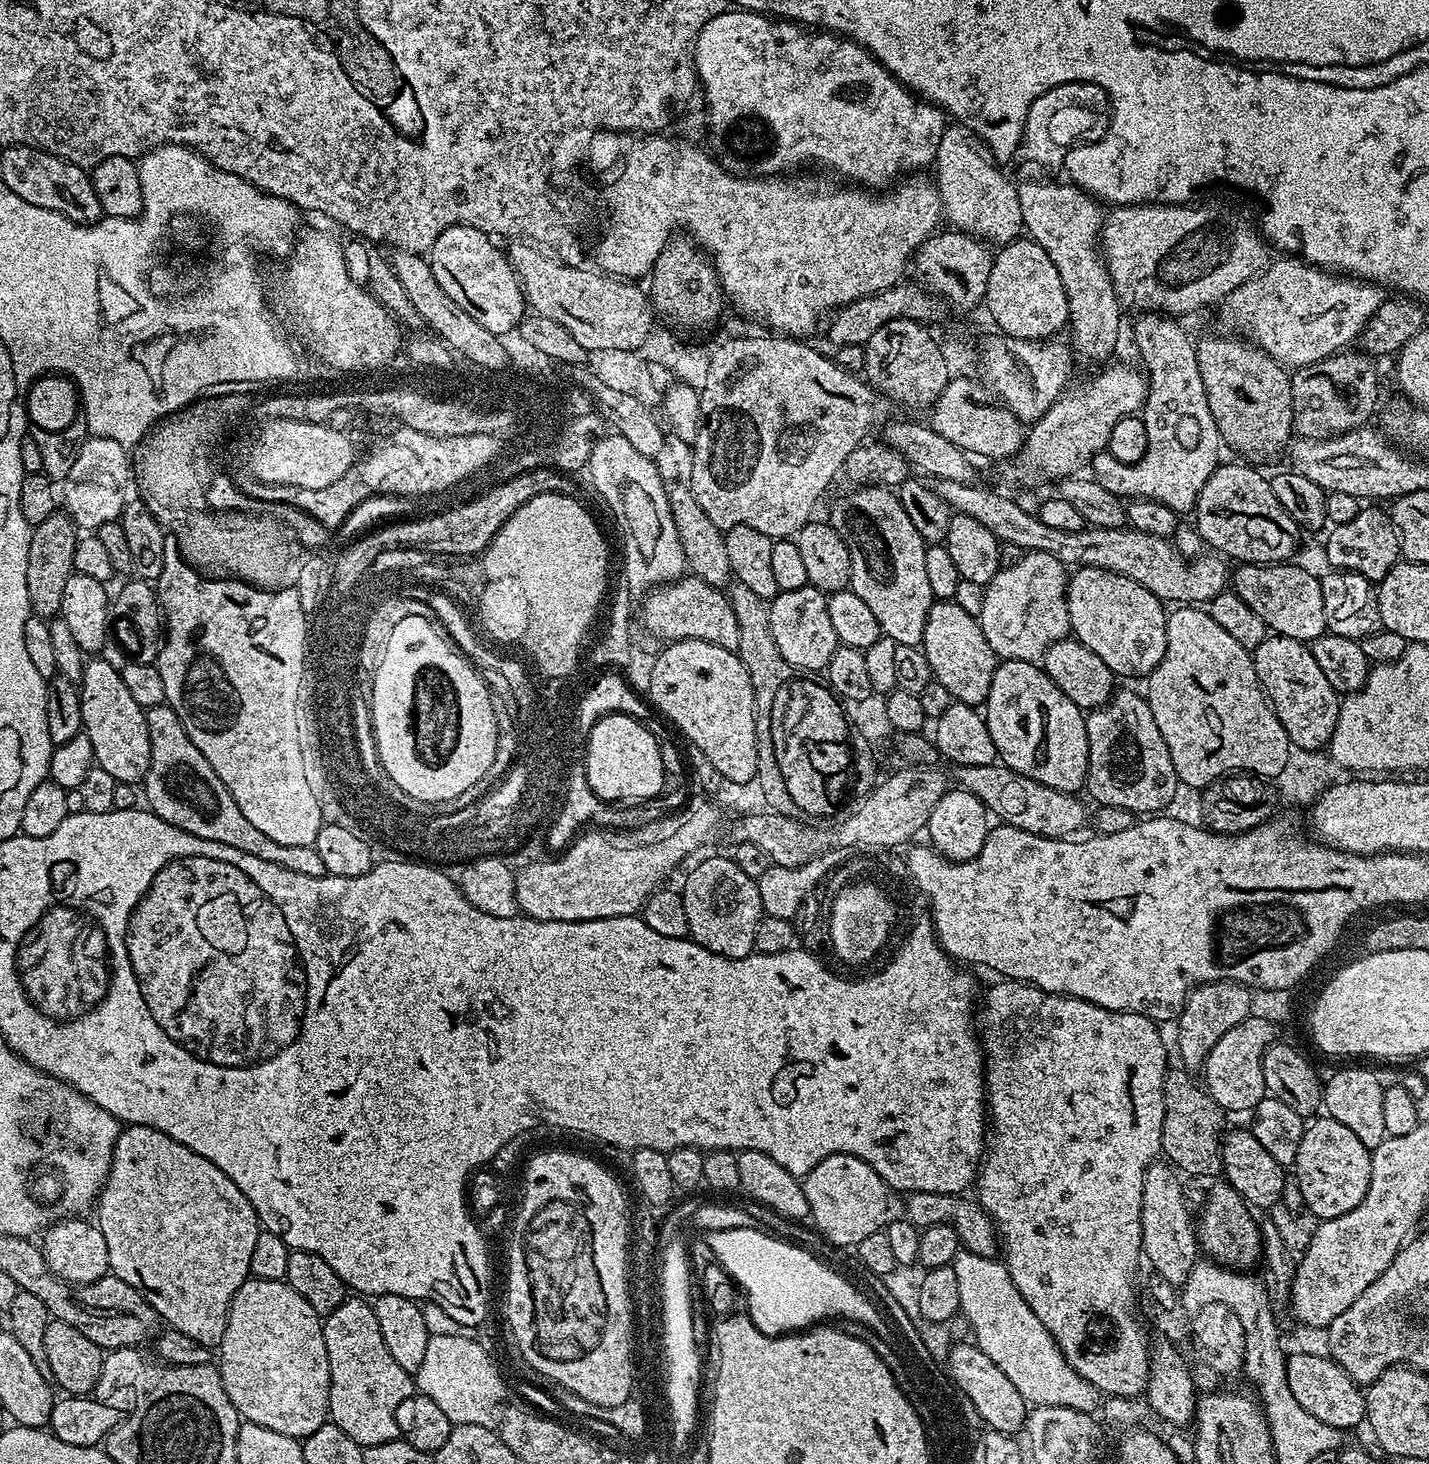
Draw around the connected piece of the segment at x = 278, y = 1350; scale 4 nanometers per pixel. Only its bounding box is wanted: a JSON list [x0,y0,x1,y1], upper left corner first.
[218,1278,330,1438]

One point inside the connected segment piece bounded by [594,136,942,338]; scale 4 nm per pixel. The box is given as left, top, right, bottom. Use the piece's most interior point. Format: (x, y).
(786, 252)

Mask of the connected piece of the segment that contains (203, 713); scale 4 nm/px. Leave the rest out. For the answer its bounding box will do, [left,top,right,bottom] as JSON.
[155,538,321,846]

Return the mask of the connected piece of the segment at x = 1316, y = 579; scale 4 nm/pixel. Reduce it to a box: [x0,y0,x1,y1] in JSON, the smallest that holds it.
[1230,562,1328,642]

